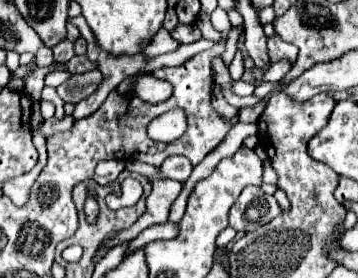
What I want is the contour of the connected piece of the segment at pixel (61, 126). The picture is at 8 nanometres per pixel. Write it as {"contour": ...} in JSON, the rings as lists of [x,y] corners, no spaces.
{"contour":[[[65,116],[63,120],[49,118],[49,120],[41,122],[41,126],[39,126],[39,134],[41,134],[43,138],[49,138],[49,136],[53,136],[53,134],[57,134],[57,132],[67,132],[67,130],[71,130],[73,122],[75,122],[73,116]]]}

